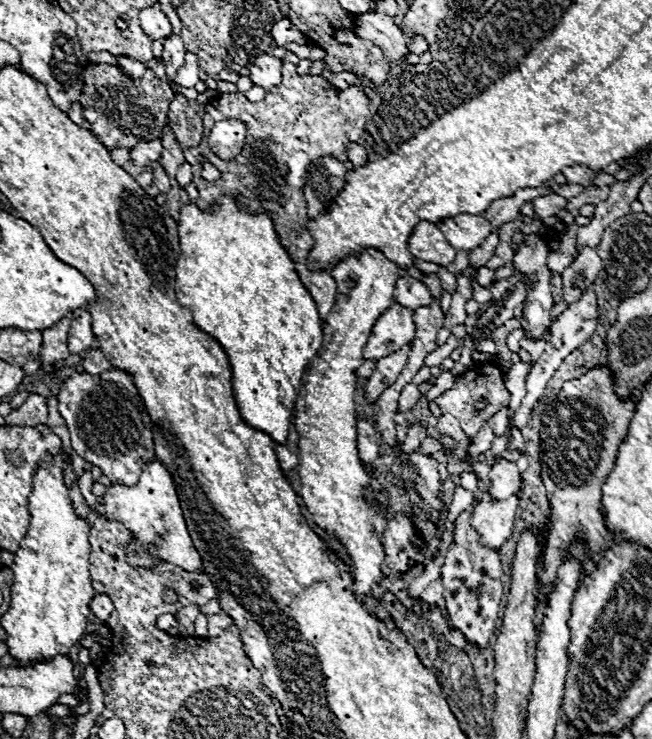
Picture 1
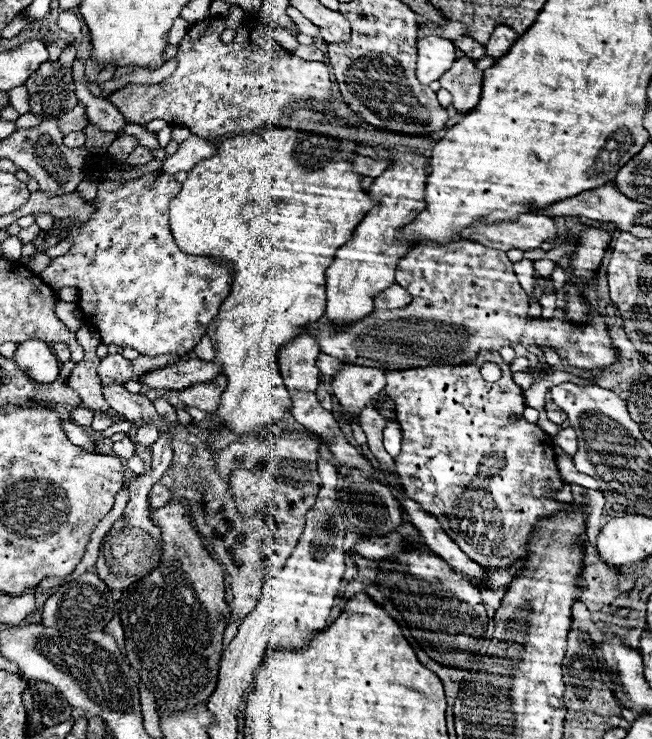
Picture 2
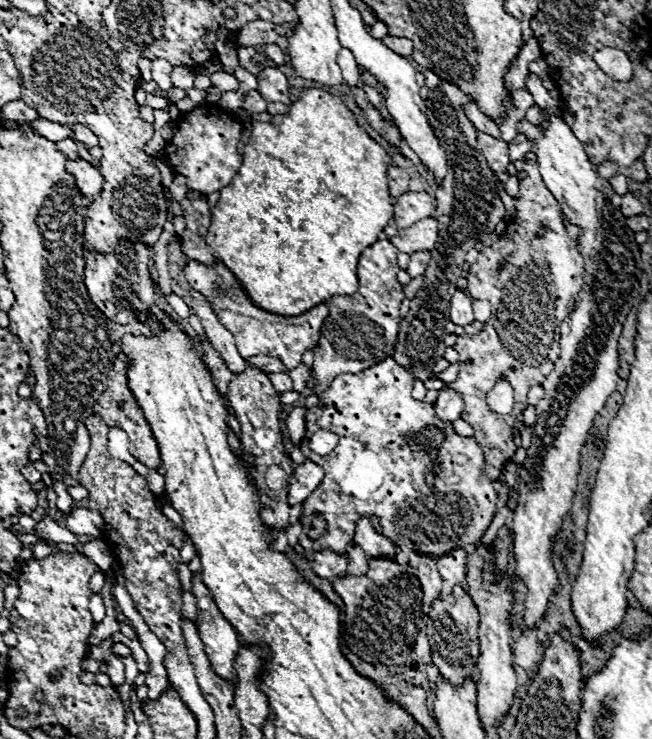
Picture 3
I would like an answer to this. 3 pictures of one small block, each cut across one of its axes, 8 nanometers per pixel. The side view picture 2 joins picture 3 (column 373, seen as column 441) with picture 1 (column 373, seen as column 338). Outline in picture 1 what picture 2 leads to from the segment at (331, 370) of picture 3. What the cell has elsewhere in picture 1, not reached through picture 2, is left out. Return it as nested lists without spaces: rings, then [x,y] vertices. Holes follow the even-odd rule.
[[[400,304],[390,306],[374,324],[370,332],[370,340],[362,352],[366,360],[378,360],[398,352],[404,344],[414,340],[414,320],[412,310]]]

